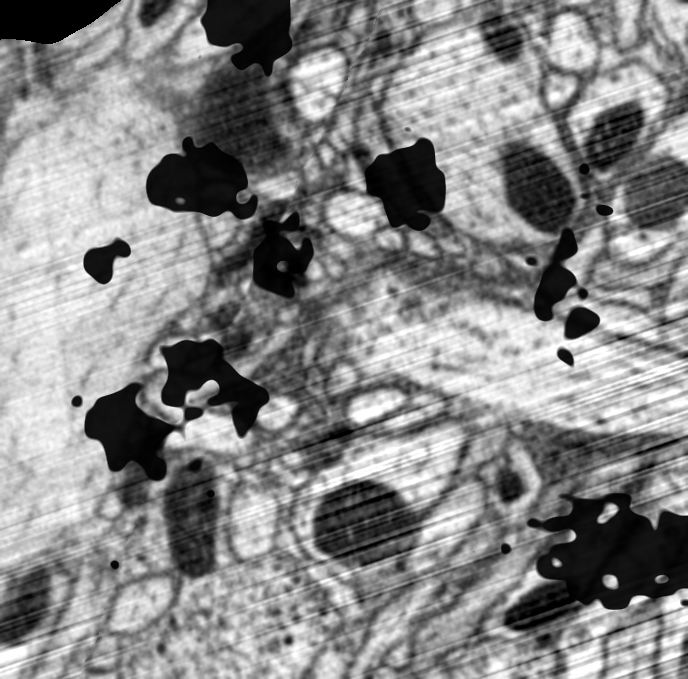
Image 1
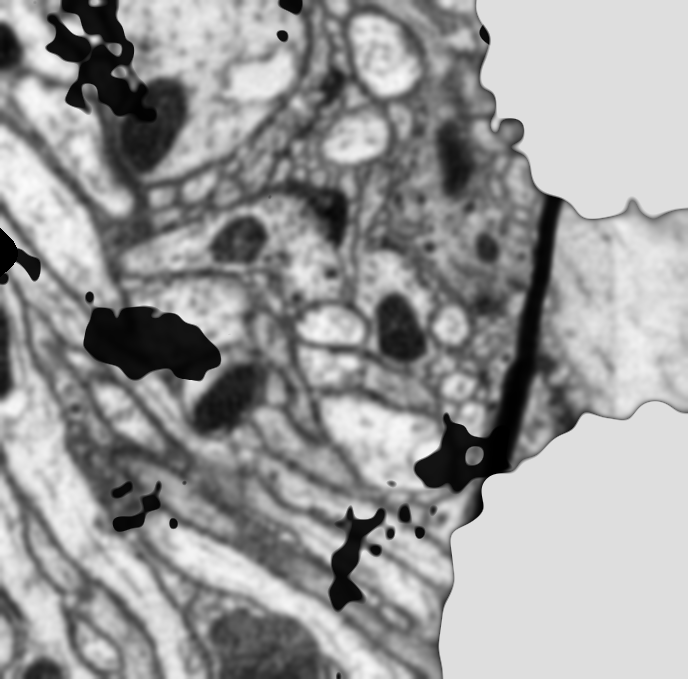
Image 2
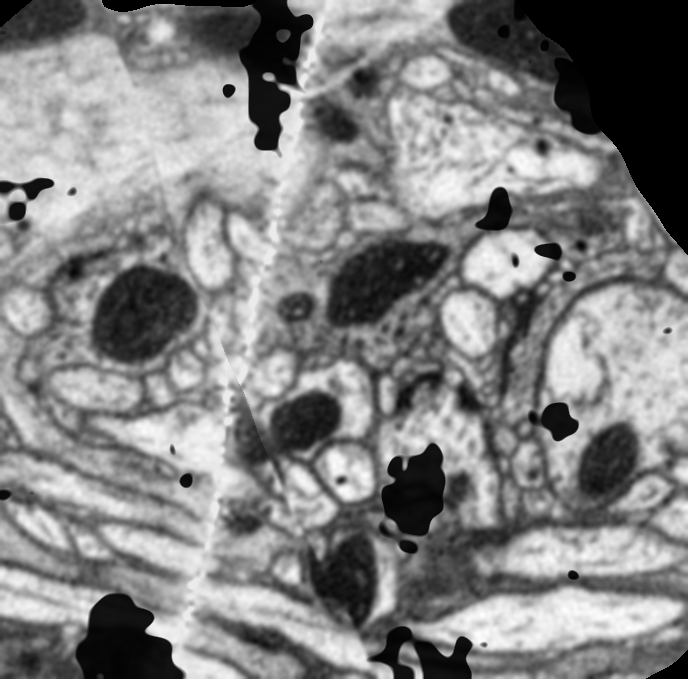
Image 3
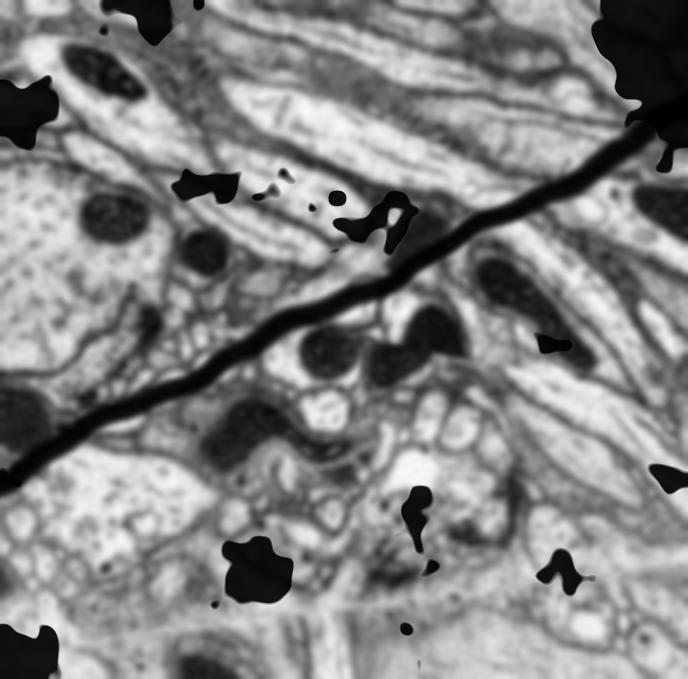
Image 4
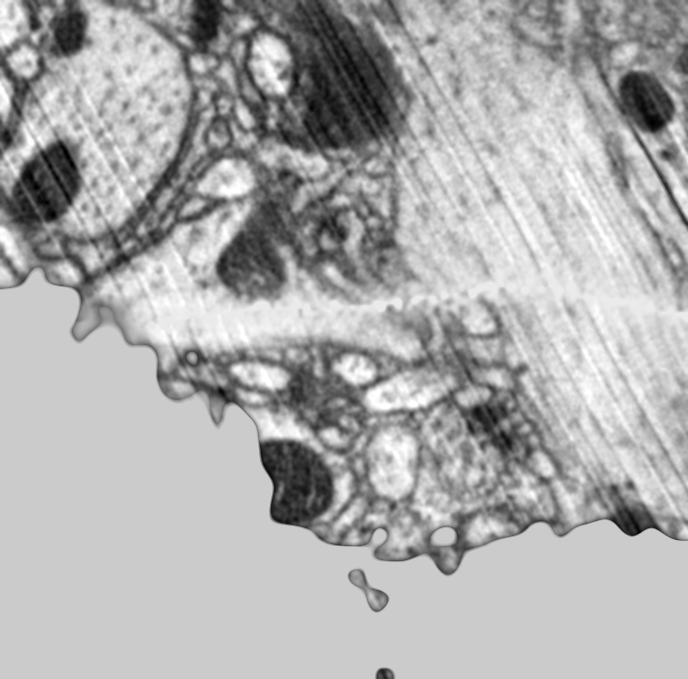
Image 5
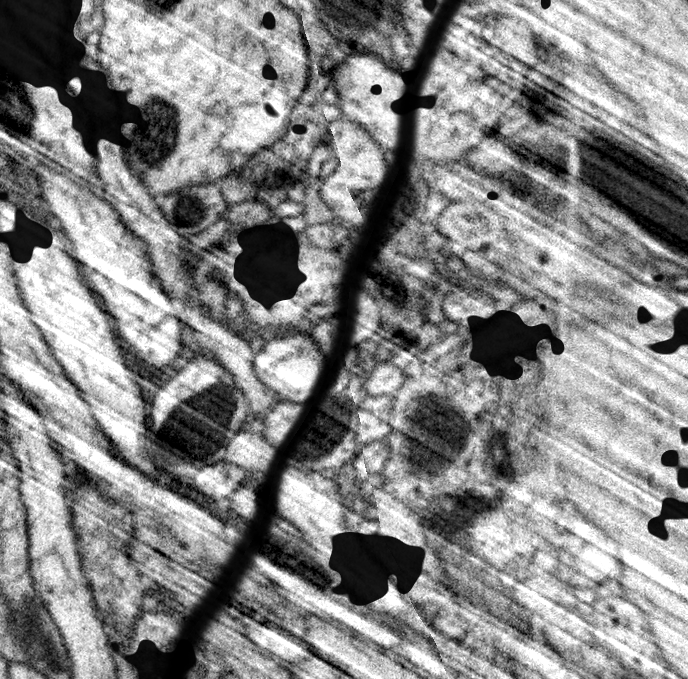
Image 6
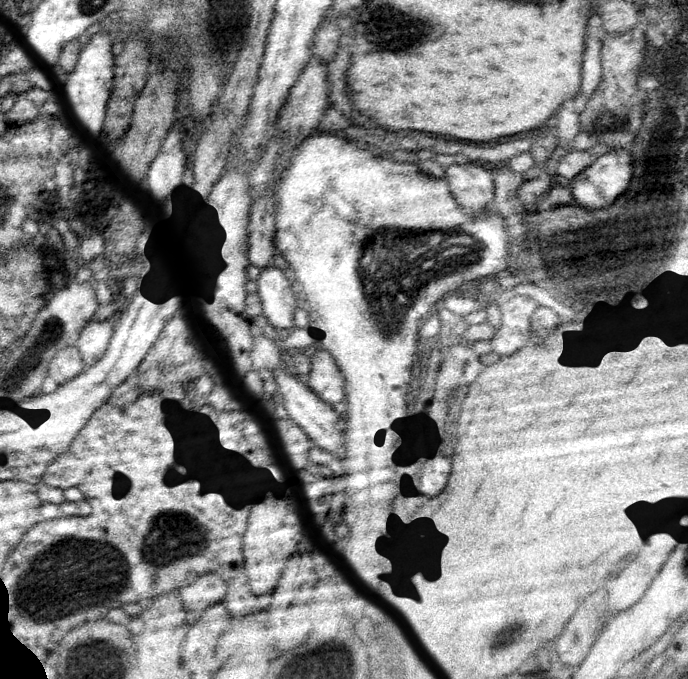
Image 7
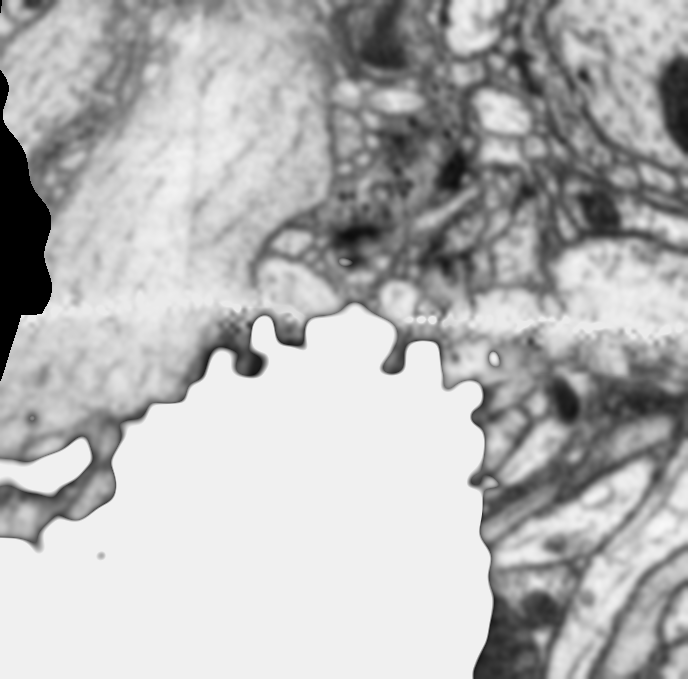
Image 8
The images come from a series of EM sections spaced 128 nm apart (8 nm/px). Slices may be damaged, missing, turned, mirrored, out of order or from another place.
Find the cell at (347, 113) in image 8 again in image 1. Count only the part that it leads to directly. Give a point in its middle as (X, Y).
(219, 223)

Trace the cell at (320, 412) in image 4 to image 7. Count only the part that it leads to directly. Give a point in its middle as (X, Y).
(326, 382)

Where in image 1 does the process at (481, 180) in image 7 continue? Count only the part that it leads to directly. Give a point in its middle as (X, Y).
(352, 216)

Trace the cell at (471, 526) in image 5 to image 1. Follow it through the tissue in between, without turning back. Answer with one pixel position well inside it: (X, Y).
(137, 604)

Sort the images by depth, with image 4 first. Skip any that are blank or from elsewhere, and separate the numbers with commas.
4, 6, 3, 2, 8, 1, 5, 7

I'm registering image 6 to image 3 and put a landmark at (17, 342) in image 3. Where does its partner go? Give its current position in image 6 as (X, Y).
(470, 560)

